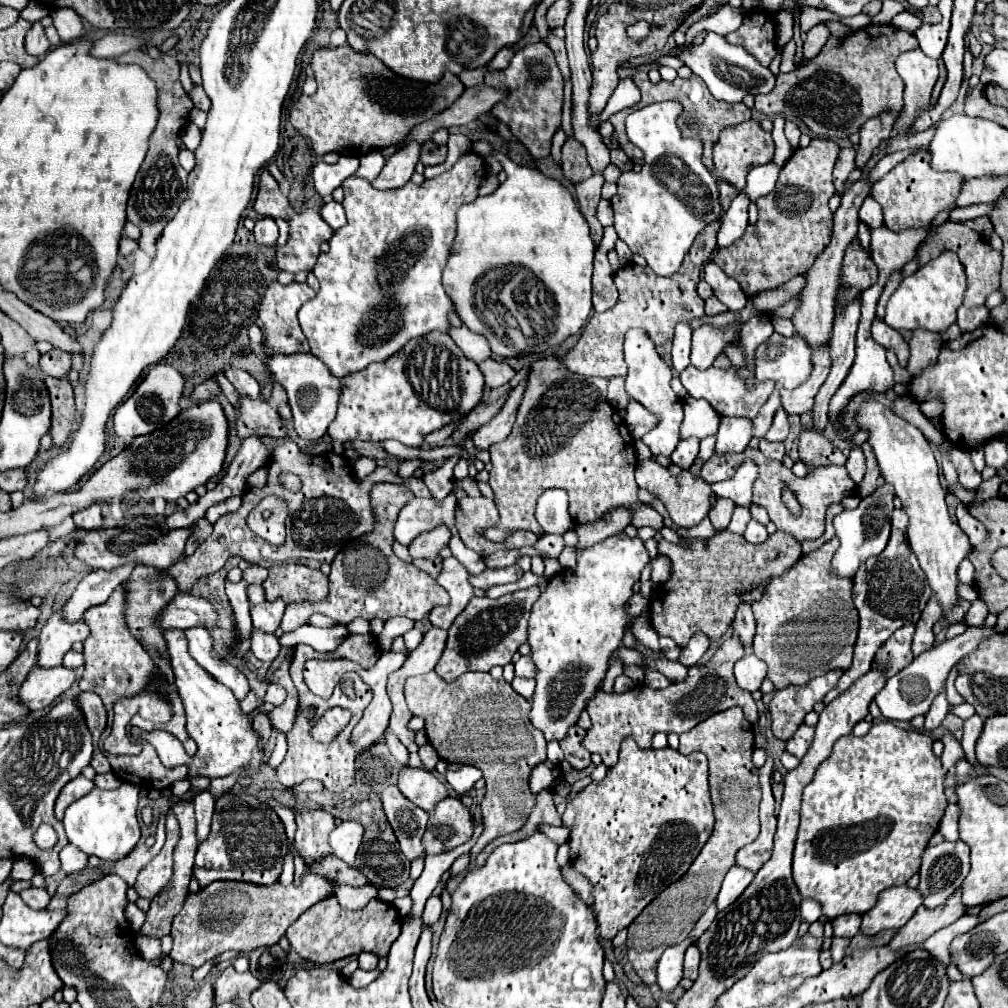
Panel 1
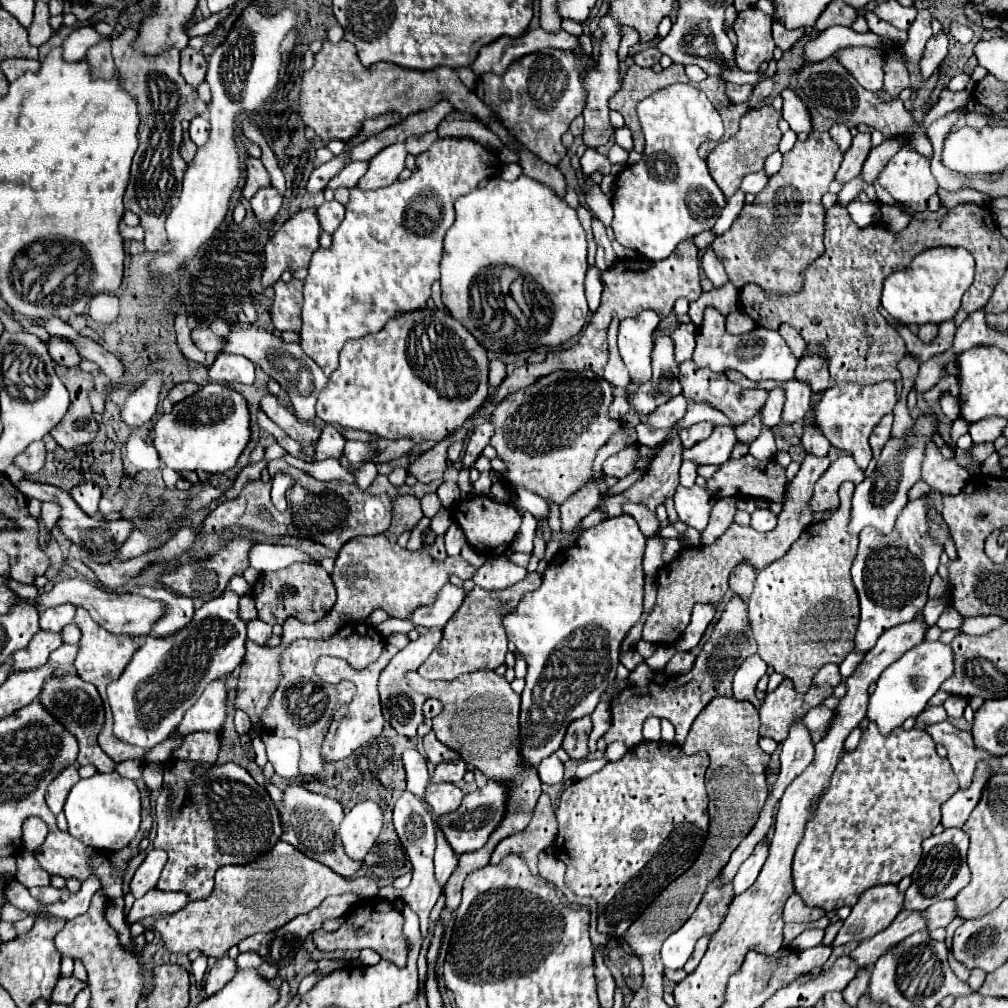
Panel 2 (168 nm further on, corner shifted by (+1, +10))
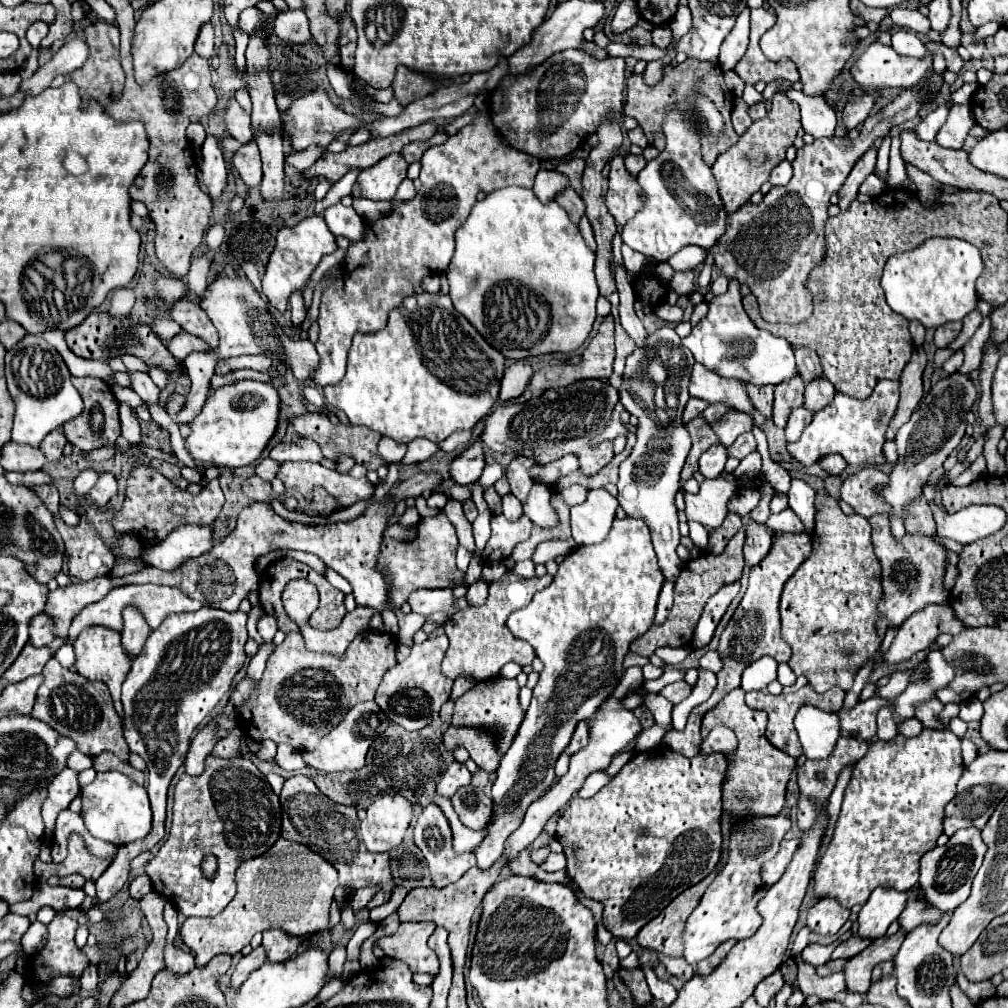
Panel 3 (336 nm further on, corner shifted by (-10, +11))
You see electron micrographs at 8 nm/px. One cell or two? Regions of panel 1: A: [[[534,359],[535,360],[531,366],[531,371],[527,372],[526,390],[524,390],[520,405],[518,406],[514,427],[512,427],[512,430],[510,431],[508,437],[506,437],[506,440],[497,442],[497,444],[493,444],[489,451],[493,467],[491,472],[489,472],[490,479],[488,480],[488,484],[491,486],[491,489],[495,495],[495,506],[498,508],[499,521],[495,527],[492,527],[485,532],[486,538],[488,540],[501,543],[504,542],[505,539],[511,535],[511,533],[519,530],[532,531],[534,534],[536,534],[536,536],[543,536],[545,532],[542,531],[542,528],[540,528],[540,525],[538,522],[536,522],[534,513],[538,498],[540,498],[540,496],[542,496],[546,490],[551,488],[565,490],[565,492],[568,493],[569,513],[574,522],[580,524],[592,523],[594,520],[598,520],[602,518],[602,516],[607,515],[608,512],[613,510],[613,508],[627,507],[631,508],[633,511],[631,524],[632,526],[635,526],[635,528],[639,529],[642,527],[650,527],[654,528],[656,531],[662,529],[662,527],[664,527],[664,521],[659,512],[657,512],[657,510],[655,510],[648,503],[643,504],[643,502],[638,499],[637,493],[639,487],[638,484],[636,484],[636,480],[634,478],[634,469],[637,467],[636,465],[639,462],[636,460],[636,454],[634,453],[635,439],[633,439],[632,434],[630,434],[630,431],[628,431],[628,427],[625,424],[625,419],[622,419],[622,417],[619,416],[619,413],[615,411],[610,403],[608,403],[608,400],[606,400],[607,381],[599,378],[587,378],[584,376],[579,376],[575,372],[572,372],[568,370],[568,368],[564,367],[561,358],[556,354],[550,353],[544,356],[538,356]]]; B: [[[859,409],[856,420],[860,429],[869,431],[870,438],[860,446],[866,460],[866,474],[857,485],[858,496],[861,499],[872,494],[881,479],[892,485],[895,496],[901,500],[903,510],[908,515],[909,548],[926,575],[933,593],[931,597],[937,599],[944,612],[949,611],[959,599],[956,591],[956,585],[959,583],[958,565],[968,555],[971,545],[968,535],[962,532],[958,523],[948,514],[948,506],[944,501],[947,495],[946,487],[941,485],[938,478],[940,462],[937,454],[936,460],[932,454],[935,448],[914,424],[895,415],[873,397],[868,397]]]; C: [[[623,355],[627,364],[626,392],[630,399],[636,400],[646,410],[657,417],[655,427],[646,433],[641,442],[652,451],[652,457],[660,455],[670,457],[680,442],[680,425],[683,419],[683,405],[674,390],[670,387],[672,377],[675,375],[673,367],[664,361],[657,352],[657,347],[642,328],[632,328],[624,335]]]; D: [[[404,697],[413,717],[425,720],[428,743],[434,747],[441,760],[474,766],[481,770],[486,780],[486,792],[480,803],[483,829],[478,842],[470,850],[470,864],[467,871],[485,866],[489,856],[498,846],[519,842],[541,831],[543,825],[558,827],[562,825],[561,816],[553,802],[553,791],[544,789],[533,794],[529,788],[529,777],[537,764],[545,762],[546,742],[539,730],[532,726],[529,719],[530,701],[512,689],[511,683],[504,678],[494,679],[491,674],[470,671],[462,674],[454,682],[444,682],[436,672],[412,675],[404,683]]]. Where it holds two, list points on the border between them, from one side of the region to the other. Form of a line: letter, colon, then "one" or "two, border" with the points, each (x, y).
A: one
B: two, border (867, 441), (877, 460), (881, 478)
C: one
D: two, border (536, 795), (534, 805), (523, 826), (494, 838), (475, 858), (474, 863), (477, 866)

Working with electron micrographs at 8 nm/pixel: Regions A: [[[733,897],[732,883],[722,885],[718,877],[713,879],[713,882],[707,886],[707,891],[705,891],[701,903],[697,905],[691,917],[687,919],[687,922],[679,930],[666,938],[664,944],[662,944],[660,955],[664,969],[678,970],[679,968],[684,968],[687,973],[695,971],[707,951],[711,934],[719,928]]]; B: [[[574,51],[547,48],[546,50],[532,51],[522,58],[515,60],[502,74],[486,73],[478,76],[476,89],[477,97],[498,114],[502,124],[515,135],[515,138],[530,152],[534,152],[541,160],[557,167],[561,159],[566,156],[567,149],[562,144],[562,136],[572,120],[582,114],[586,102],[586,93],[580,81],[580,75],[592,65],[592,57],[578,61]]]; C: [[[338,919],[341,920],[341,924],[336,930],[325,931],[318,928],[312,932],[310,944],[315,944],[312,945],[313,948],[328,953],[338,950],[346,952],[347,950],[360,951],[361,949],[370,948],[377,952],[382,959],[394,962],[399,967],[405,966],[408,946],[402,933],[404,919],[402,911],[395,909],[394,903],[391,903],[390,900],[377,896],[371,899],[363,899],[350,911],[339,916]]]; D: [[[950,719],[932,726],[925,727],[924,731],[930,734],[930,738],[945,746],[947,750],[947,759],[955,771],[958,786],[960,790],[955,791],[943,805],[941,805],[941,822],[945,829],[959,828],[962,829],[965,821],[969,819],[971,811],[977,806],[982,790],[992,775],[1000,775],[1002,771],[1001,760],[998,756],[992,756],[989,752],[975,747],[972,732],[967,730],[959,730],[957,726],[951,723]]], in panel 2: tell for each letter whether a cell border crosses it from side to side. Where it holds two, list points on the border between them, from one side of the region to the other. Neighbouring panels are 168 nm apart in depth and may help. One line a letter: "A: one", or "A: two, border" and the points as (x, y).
A: two, border (709, 937), (702, 936), (694, 944), (684, 967)
B: one
C: one
D: two, border (992, 774), (987, 765), (980, 761), (970, 783), (960, 789)

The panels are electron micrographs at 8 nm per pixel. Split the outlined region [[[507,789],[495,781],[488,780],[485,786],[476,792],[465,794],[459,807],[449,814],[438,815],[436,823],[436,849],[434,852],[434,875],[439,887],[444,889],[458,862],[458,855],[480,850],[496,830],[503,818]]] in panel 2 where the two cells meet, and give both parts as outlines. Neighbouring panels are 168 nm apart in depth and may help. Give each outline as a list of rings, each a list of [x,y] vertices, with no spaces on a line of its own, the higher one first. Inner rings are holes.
[[[488,780],[486,785],[476,792],[465,794],[460,806],[455,810],[435,818],[436,827],[443,833],[443,837],[457,856],[480,850],[487,842],[489,835],[496,830],[500,819],[503,818],[507,795],[507,789],[502,784]]]
[[[436,829],[436,849],[434,852],[434,875],[435,881],[439,887],[444,889],[445,883],[449,880],[455,867],[457,866],[458,857],[447,840],[440,833],[440,829]]]

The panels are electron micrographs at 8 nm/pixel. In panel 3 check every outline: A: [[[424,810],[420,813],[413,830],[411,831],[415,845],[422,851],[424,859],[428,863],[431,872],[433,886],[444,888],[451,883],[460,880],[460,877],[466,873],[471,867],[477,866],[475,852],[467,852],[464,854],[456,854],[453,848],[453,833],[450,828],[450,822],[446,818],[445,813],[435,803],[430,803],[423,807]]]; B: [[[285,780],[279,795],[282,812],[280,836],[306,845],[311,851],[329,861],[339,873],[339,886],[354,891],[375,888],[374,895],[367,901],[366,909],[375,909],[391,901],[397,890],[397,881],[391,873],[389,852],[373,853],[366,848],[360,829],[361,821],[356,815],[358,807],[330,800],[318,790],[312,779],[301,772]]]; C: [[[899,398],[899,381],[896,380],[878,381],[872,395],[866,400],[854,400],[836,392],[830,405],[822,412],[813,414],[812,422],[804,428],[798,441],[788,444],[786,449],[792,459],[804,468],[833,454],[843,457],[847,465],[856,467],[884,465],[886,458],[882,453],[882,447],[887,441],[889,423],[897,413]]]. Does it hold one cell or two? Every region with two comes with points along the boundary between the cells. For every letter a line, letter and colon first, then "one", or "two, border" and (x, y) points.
A: one
B: one
C: one

